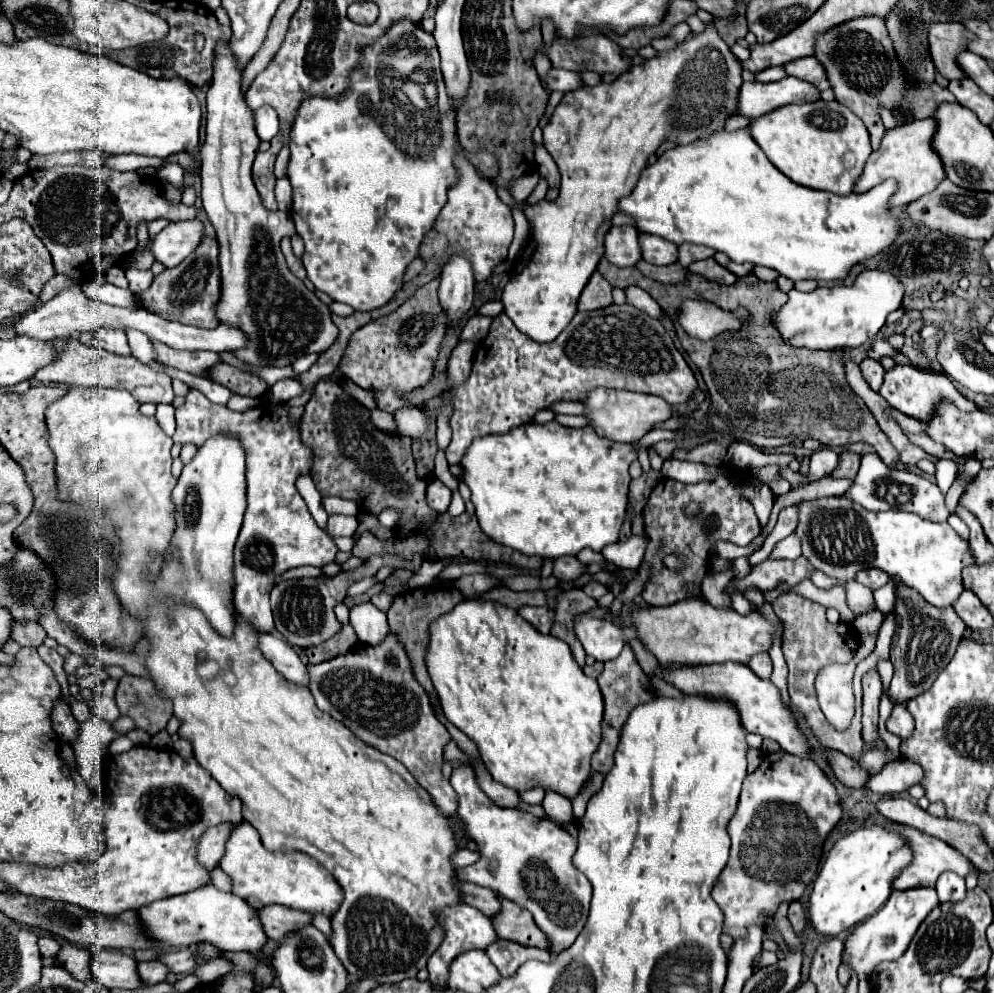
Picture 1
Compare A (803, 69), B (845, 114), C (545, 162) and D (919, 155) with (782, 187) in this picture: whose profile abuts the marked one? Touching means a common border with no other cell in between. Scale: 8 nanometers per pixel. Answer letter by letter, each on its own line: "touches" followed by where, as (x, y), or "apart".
A: apart
B: touches (787, 175)
C: apart
D: touches (877, 185)

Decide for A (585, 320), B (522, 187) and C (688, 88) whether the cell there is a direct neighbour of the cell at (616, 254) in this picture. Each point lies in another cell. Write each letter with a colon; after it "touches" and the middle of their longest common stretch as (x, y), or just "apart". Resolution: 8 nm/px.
A: apart
B: apart
C: touches (603, 241)

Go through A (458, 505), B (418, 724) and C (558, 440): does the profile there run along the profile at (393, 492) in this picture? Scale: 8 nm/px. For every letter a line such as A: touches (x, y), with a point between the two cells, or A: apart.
A: touches (456, 516)
B: apart
C: touches (502, 544)

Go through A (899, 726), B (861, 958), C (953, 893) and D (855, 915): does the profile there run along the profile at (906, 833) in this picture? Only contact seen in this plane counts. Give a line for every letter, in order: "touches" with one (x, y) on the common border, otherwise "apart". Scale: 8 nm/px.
A: apart
B: touches (914, 887)
C: touches (949, 870)
D: touches (899, 838)

